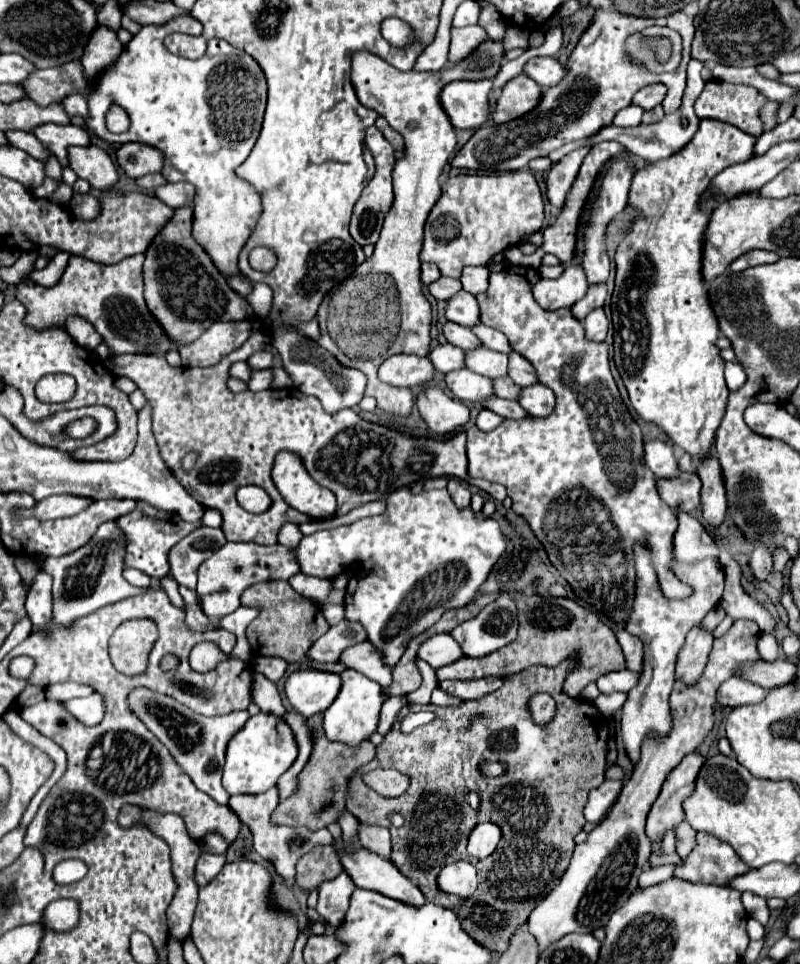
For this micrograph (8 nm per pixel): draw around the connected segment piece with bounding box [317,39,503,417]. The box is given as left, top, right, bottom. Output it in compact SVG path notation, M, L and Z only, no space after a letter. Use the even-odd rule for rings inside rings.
M491 39L479 45L479 49L465 61L429 73L403 73L369 51L357 51L351 59L351 83L357 99L385 117L387 123L403 135L405 159L397 161L393 169L395 203L385 217L381 237L375 243L375 253L371 259L365 259L355 273L347 277L347 281L337 285L337 289L333 289L319 307L319 345L327 349L343 367L365 373L365 397L375 397L377 407L393 415L407 417L415 405L415 397L411 389L399 389L379 381L379 365L397 353L427 357L431 345L431 305L423 295L419 279L419 253L423 245L425 219L441 197L439 175L457 145L453 125L447 121L447 115L439 105L439 89L455 79L493 79L501 63L503 45Z

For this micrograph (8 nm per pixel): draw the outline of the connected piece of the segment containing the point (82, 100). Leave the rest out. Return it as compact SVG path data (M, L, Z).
M71 93L61 101L61 105L63 105L63 109L69 115L73 125L79 125L79 127L85 125L85 117L87 117L87 97L85 95Z

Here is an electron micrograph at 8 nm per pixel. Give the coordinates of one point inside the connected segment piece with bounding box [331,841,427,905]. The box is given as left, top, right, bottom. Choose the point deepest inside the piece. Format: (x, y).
(369, 871)

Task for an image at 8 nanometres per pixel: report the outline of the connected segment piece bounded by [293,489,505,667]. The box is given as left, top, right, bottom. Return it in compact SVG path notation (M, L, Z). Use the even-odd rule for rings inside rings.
M397 489L395 493L389 495L385 513L359 519L351 525L317 531L313 535L303 537L299 547L293 549L301 573L321 579L333 579L341 575L353 561L359 561L357 565L359 569L355 571L355 577L347 585L345 619L363 625L363 629L367 631L367 641L379 647L383 663L387 667L395 667L413 635L419 635L427 627L437 623L447 609L467 605L475 597L479 585L487 579L487 573L491 571L491 567L495 565L503 551L505 537L499 529L499 523L495 519L479 521L471 509L459 511L453 505L447 489L435 489L427 493L421 491L417 495L413 495L409 489ZM409 593L411 605L403 605Z

